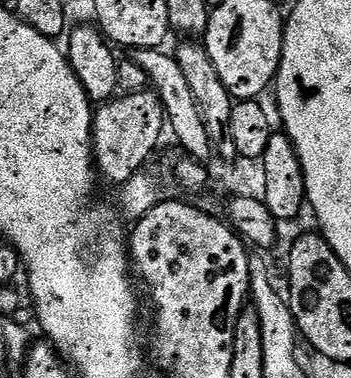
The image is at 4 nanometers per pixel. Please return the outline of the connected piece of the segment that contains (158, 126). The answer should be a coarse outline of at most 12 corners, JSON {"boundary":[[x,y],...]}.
{"boundary":[[155,90],[101,102],[92,117],[99,178],[123,188],[164,131]]}

